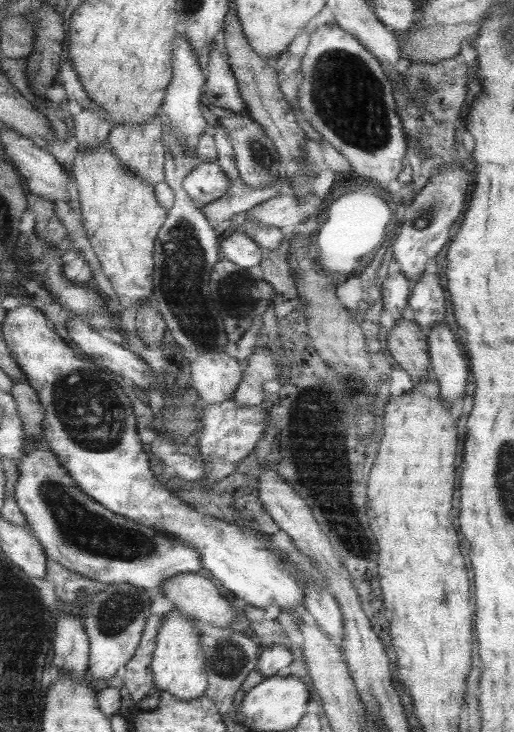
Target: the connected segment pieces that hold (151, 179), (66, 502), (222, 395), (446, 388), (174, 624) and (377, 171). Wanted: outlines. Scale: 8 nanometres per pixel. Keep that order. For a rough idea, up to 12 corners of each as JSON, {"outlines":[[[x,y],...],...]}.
{"outlines":[[[157,113],[118,124],[106,136],[112,155],[154,185],[164,177]],[[33,435],[12,499],[46,558],[143,590],[199,553],[91,500]],[[226,353],[190,358],[193,390],[207,405],[232,398],[242,365]],[[445,320],[430,328],[428,374],[451,406],[465,388],[467,362]],[[172,606],[150,662],[151,684],[177,700],[207,688],[198,630]],[[311,29],[303,118],[383,192],[405,135],[380,62]]]}

